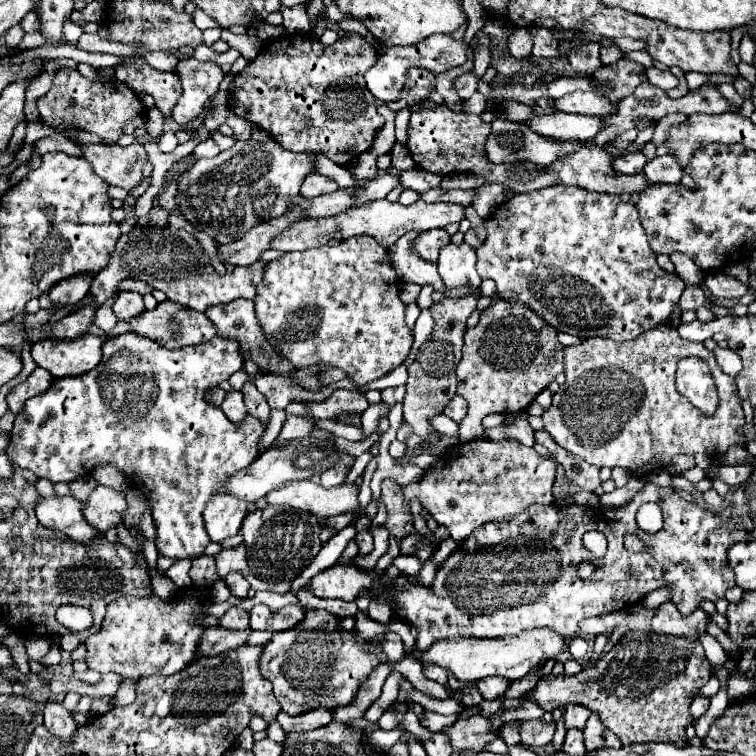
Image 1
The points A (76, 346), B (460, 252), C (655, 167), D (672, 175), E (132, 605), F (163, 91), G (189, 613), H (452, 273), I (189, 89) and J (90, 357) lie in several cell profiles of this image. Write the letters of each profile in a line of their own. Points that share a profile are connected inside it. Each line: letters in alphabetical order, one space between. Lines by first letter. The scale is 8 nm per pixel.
A J
B H
C D
E G
F
I

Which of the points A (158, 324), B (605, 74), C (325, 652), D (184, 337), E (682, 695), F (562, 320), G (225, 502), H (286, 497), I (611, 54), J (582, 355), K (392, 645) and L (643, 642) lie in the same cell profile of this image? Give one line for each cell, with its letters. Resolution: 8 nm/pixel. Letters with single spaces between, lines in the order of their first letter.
A D
B
C
E L
F
G
H
I
J
K

